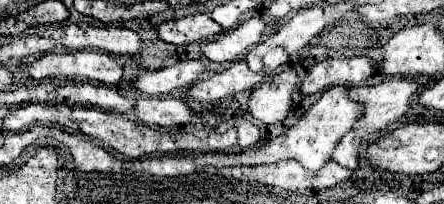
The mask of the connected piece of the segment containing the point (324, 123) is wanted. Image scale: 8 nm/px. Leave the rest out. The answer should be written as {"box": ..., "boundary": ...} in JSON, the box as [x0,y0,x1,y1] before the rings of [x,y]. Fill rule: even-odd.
{"box":[241,86,361,170],"boundary":[[[333,86],[323,92],[323,96],[309,108],[303,110],[303,114],[297,118],[293,126],[287,128],[287,132],[279,134],[277,138],[269,140],[263,146],[253,146],[243,152],[241,164],[269,164],[269,162],[281,162],[281,160],[297,160],[301,166],[309,170],[319,170],[329,162],[331,150],[337,146],[337,142],[353,128],[357,118],[361,116],[361,104],[349,100],[345,86]]]}

